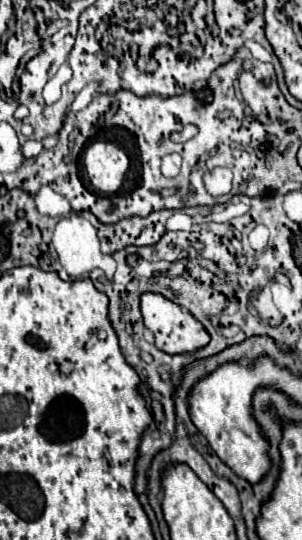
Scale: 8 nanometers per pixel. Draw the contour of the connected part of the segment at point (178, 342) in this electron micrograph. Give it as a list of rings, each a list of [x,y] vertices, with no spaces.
[[[148,292],[142,296],[142,316],[146,328],[156,336],[156,346],[168,354],[194,352],[210,340],[202,324],[188,310],[160,294]]]

